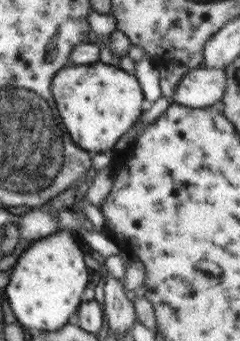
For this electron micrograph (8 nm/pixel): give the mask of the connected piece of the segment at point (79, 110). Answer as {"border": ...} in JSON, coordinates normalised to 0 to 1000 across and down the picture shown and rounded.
{"border":[[[421,179],[383,188],[288,188],[217,232],[213,267],[238,296],[271,378],[338,437],[375,449],[475,443],[488,408],[554,372],[554,361],[608,314],[575,232],[488,196],[496,194]]]}

